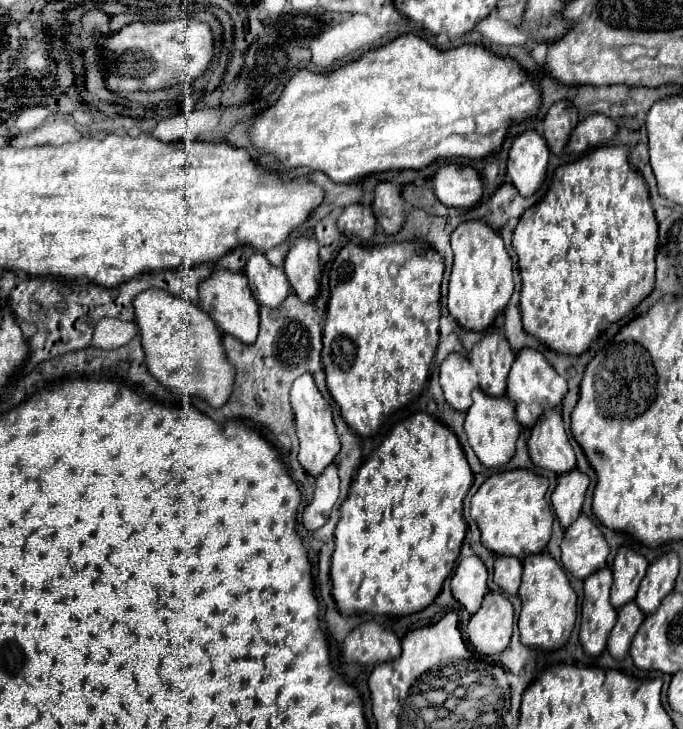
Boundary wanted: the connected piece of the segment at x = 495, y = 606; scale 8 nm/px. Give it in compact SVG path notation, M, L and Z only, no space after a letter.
M489 592L479 612L475 612L475 616L471 616L467 624L471 646L475 648L475 652L483 656L497 656L507 648L511 632L513 632L511 602L499 592Z

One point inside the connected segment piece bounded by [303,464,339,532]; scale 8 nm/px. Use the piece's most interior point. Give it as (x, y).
(317, 513)

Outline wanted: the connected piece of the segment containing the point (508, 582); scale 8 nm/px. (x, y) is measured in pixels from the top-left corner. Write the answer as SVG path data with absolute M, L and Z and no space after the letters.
M499 556L495 560L495 584L505 592L505 594L517 594L519 582L521 582L521 562L517 558L509 556Z

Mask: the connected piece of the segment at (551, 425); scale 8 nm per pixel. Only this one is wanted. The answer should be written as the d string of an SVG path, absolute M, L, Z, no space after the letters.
M547 410L531 430L527 442L529 456L535 466L555 474L567 474L575 470L575 452L567 440L561 410Z

